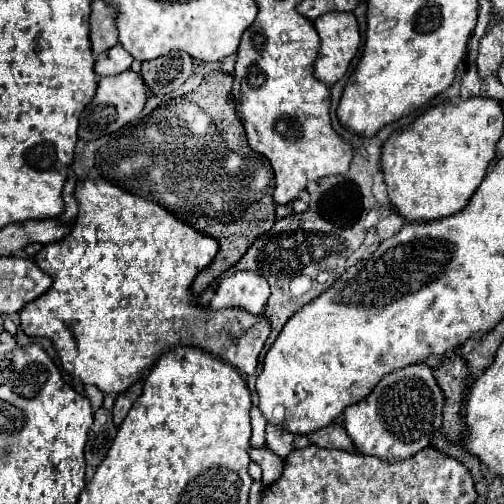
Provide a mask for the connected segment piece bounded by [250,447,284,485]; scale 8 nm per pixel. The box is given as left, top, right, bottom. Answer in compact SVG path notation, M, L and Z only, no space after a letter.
M250 449L250 459L256 461L262 467L262 483L270 485L272 481L276 481L282 475L284 469L284 461L274 455L270 449Z

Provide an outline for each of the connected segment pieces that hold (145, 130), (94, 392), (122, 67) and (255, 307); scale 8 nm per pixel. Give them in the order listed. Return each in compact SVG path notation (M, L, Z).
M212 71L192 93L160 105L118 133L94 141L96 169L104 179L162 205L220 243L216 259L194 279L194 295L200 295L214 279L236 265L248 247L276 221L272 167L264 155L246 143L232 99L232 83L232 75Z
M84 387L84 395L90 399L94 411L98 411L102 407L102 391L98 387Z
M118 43L110 51L106 51L106 53L96 57L96 67L94 69L96 69L96 73L100 77L104 77L104 75L118 75L122 71L128 71L132 61L134 61L134 57Z
M236 271L222 279L214 299L210 301L212 309L224 307L242 307L252 315L264 313L264 305L270 297L268 281L254 271Z

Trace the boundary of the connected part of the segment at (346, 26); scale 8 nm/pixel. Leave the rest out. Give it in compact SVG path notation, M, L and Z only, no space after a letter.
M324 13L314 21L322 39L314 77L326 85L334 85L348 69L360 45L360 27L354 13Z

